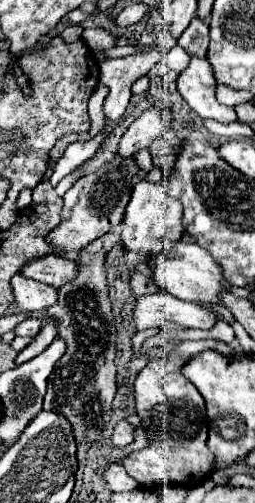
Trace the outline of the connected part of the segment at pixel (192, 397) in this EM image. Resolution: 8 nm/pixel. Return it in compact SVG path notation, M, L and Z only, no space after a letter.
M178 351L168 353L162 359L150 361L134 383L136 413L144 421L152 445L142 451L134 451L124 459L124 469L132 475L140 487L164 487L164 485L186 485L194 487L214 473L214 455L206 447L208 439L208 417L206 403L200 391L182 375L188 355Z

